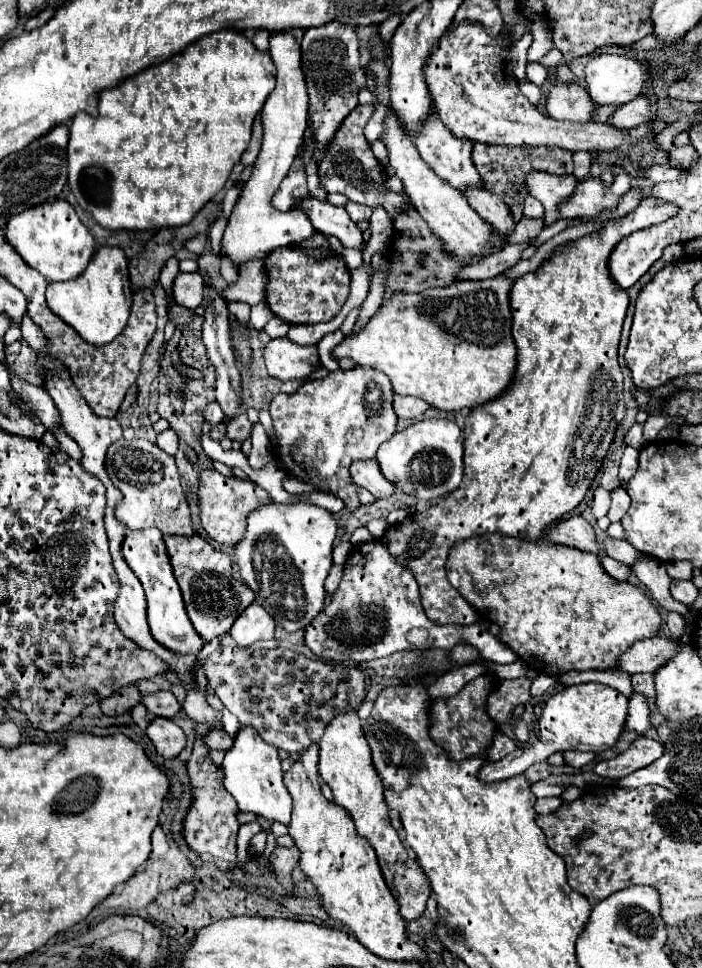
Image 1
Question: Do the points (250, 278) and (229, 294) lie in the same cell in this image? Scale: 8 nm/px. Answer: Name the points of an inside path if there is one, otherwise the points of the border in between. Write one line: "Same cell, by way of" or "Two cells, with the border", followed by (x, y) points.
Same cell, by way of (239, 285)

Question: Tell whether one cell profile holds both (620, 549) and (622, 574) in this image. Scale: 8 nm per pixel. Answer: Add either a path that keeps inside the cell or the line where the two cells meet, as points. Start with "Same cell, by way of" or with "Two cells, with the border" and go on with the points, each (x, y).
Two cells, with the border (603, 552), (610, 556), (610, 558), (614, 558), (614, 560), (618, 560), (618, 562), (623, 562), (624, 564), (629, 564), (631, 567)

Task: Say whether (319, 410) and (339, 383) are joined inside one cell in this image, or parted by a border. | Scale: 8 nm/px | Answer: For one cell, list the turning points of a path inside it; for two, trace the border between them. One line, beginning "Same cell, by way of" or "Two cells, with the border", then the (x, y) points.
Same cell, by way of (320, 410), (343, 387)

